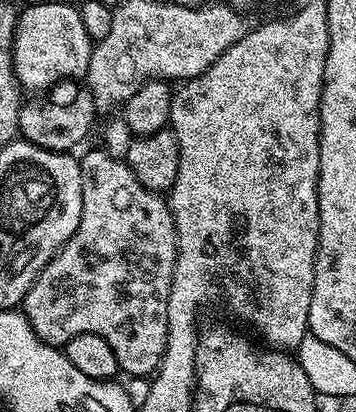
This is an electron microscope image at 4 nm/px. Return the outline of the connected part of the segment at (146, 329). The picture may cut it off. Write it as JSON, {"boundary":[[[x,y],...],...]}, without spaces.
{"boundary":[[[105,149],[87,151],[79,159],[81,169],[81,221],[69,237],[69,241],[41,269],[41,273],[33,281],[29,293],[21,304],[21,310],[27,316],[29,325],[35,330],[35,335],[51,347],[62,348],[73,337],[81,333],[97,333],[97,337],[105,337],[109,348],[113,349],[116,365],[127,377],[151,377],[159,369],[159,363],[167,348],[167,302],[171,292],[171,278],[175,268],[175,218],[171,216],[168,200],[160,192],[151,191],[133,173],[133,169],[122,158],[110,155]]]}

